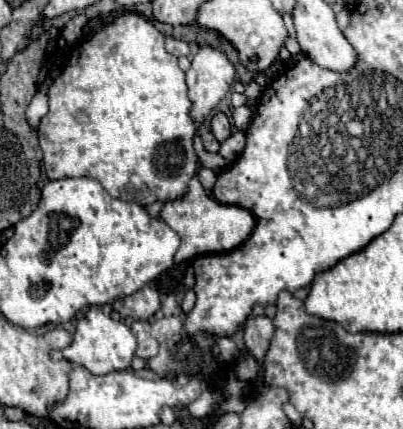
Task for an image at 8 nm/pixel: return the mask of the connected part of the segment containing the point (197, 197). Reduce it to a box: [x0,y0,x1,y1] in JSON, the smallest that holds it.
[160,176,254,262]

